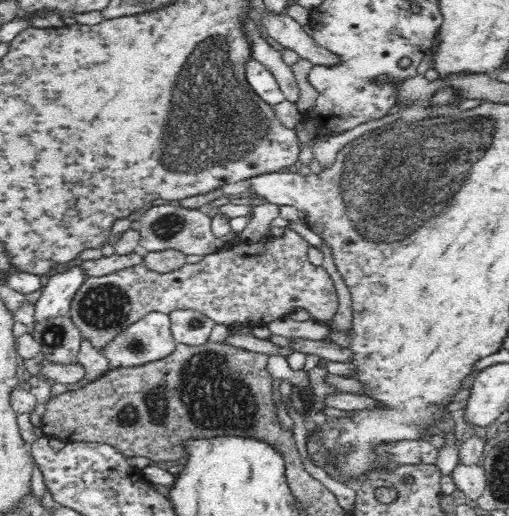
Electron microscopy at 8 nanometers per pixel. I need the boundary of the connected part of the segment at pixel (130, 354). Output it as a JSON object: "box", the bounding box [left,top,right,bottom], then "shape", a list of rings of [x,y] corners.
{"box":[101,311,176,370],"shape":[[[152,311],[137,323],[129,325],[117,337],[109,341],[109,346],[101,354],[109,360],[109,370],[118,367],[135,367],[168,357],[176,349],[176,341],[170,330],[170,319],[165,312]]]}

